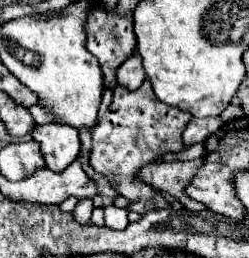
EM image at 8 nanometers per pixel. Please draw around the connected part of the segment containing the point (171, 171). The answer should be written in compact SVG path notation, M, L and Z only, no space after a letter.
M197 157L193 161L159 161L155 165L145 165L139 173L143 177L143 181L147 181L147 185L155 185L155 189L165 191L167 195L175 197L185 209L191 211L203 211L207 209L203 203L191 201L185 193L185 187L195 175L195 169L199 167L199 161L203 161L203 157Z

